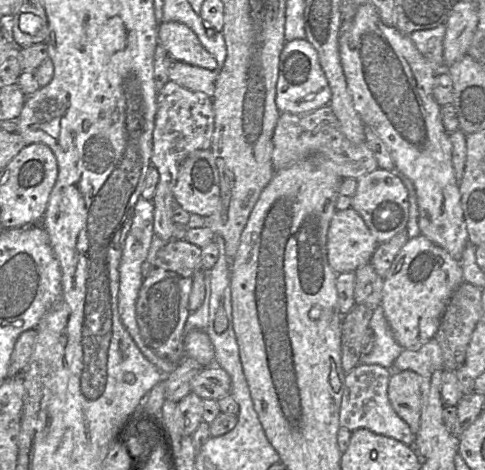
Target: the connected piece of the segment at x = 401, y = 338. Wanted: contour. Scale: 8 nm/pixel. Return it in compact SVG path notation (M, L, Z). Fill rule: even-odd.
M423 235L409 239L388 270L381 305L394 338L408 350L417 350L438 332L448 302L464 282L459 261Z

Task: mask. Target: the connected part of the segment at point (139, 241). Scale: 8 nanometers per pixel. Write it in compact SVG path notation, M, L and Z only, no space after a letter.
M140 196L138 199L132 219L130 230L126 236L122 256L119 264L119 292L118 292L118 313L122 324L125 329L144 355L144 357L154 364L161 372L161 374L169 375L177 365L167 361L158 355L156 355L151 348L149 348L141 334L136 320L136 302L139 294L139 290L144 280L144 276L141 272L143 262L146 260L148 250L154 236L154 206L152 201L146 200Z

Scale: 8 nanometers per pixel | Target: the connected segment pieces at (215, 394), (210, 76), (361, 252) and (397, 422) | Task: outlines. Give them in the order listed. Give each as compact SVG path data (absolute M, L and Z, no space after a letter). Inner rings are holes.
M218 365L204 367L192 380L191 391L202 399L218 400L231 394L231 378Z
M166 54L166 69L169 80L194 92L213 97L218 71L208 70L180 62Z
M352 208L336 211L327 233L327 260L336 274L355 272L369 263L379 243Z
M358 364L345 377L345 388L340 407L340 426L353 432L366 428L374 433L399 440L413 446L416 435L395 412L388 398L388 385L392 371L376 364Z

